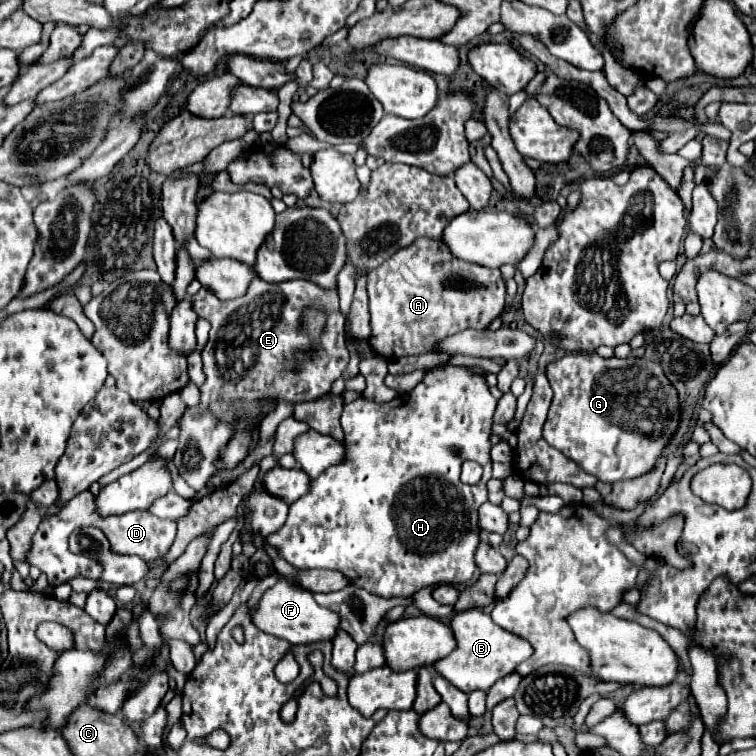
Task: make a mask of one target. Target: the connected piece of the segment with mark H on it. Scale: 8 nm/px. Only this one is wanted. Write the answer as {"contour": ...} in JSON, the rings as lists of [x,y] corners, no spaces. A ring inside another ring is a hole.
{"contour":[[[436,367],[424,375],[424,379],[408,393],[402,393],[394,397],[388,403],[374,403],[366,397],[360,397],[352,403],[348,403],[340,415],[340,423],[344,429],[344,461],[338,465],[328,467],[320,477],[310,481],[310,489],[306,495],[296,499],[290,505],[288,519],[282,529],[276,533],[270,533],[266,537],[266,543],[280,549],[280,555],[292,563],[296,569],[334,569],[344,573],[354,585],[380,595],[380,597],[410,597],[416,591],[432,585],[432,583],[468,583],[476,571],[474,553],[480,545],[480,525],[478,525],[478,509],[482,503],[488,501],[487,482],[492,478],[492,461],[490,461],[490,437],[492,437],[492,417],[496,411],[496,399],[490,395],[488,385],[482,375],[474,375],[466,371],[464,367]],[[464,461],[476,461],[482,465],[483,474],[476,485],[464,485],[460,481],[460,465]]]}

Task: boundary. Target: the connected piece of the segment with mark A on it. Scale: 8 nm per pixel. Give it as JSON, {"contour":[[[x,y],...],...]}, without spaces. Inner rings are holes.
{"contour":[[[420,237],[368,273],[368,297],[372,315],[370,347],[378,357],[392,361],[402,355],[422,355],[438,339],[468,327],[488,327],[504,311],[506,285],[500,269],[458,261],[438,239]]]}

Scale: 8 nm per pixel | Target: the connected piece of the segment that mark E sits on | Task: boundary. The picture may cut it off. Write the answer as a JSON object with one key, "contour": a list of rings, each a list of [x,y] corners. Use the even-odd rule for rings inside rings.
{"contour":[[[254,279],[242,299],[222,303],[204,287],[192,297],[198,317],[212,325],[208,343],[202,349],[206,383],[200,387],[202,405],[198,409],[204,409],[214,399],[230,399],[244,405],[258,401],[258,397],[275,397],[290,403],[314,401],[328,393],[330,385],[342,375],[350,355],[342,335],[344,315],[338,305],[338,291],[320,289],[304,279],[278,283],[274,291],[280,295],[280,301],[272,301],[270,283]],[[304,309],[322,309],[328,315],[326,333],[316,345],[310,345],[300,333]]]}

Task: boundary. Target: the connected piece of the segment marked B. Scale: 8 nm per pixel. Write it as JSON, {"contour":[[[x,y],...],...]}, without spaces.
{"contour":[[[484,609],[454,613],[450,619],[450,629],[456,639],[456,649],[448,657],[436,661],[432,667],[438,675],[442,675],[464,693],[472,693],[474,689],[490,689],[490,685],[494,685],[498,677],[510,675],[518,663],[526,661],[532,655],[532,647],[528,641],[514,637],[504,629],[498,629],[498,625],[494,625]]]}

